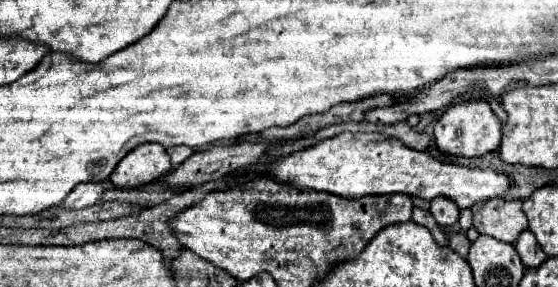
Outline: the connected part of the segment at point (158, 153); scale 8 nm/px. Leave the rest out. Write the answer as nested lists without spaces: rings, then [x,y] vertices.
[[[145,143],[129,151],[111,175],[117,189],[137,189],[159,181],[171,169],[167,151],[157,143]]]

